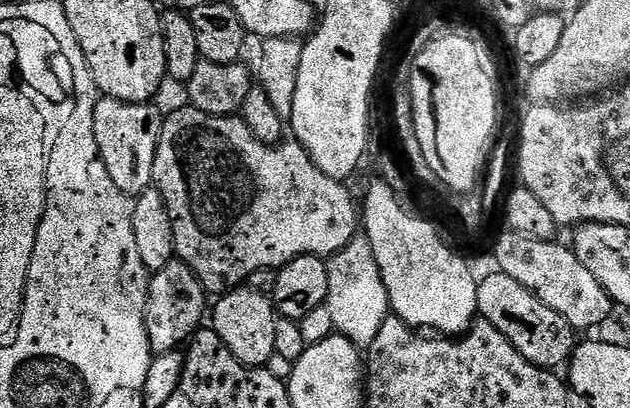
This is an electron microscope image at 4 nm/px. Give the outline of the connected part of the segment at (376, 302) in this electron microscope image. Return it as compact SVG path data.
M366 237L355 238L348 247L330 256L327 272L329 293L325 305L333 317L336 332L344 335L355 347L371 347L373 337L377 337L381 325L389 318L391 311L385 281L381 277L381 269L377 269L377 257L373 253L371 242Z

